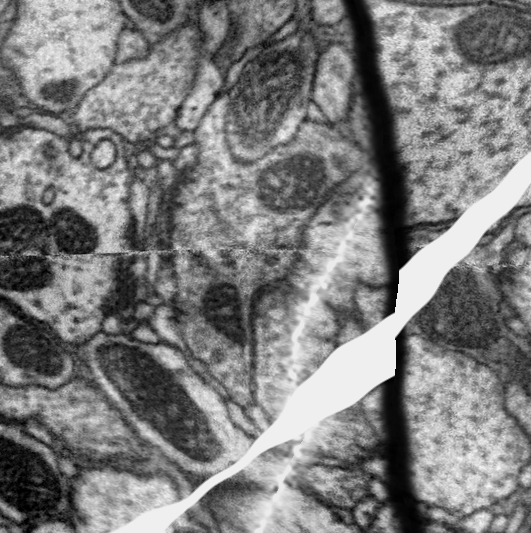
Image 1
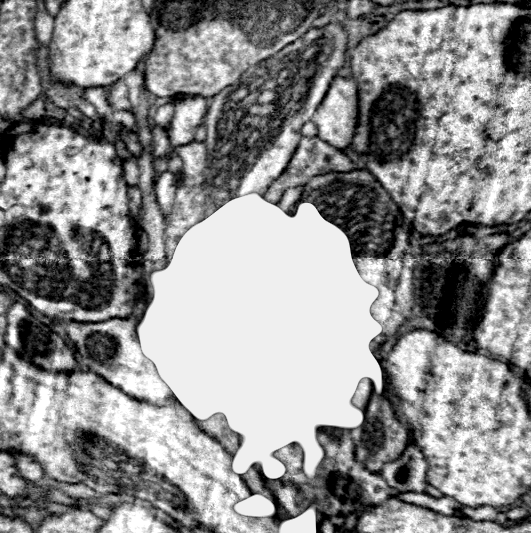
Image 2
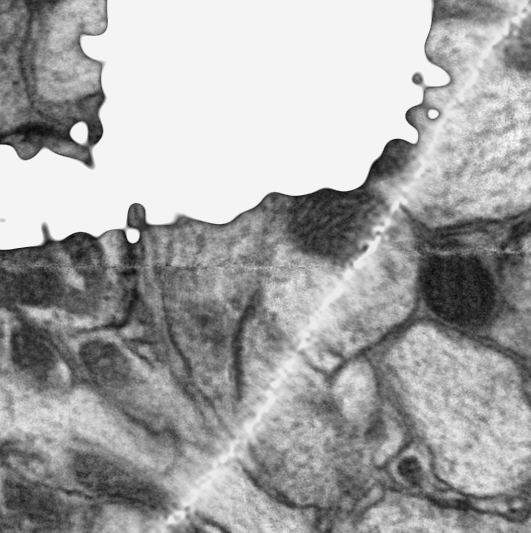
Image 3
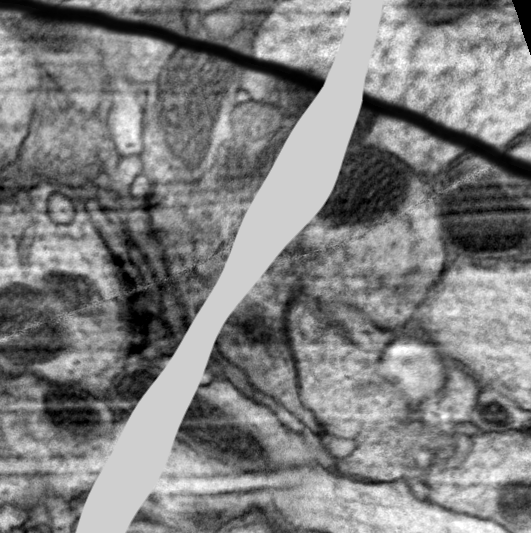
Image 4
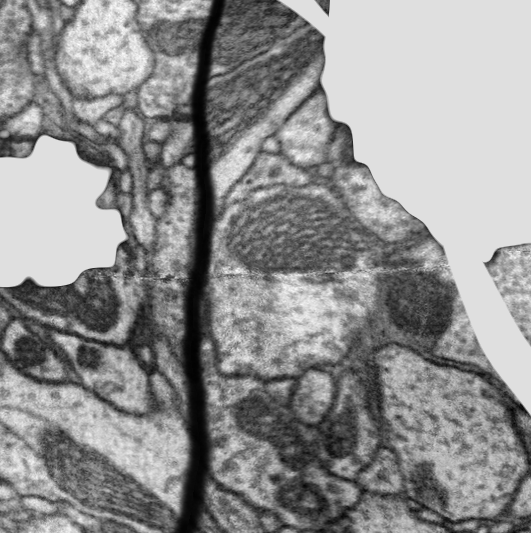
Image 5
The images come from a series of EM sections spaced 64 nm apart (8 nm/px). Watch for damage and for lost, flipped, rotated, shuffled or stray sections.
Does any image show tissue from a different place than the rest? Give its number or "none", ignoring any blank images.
none

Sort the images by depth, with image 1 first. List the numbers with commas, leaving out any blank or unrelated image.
1, 4, 3, 2, 5

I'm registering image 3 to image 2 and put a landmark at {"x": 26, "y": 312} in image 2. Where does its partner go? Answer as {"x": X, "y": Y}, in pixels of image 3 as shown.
{"x": 21, "y": 320}

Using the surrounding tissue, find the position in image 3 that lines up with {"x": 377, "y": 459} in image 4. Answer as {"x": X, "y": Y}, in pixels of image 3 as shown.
{"x": 298, "y": 481}

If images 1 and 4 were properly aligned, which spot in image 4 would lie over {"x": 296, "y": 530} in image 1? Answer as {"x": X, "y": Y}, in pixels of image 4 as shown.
{"x": 363, "y": 518}

